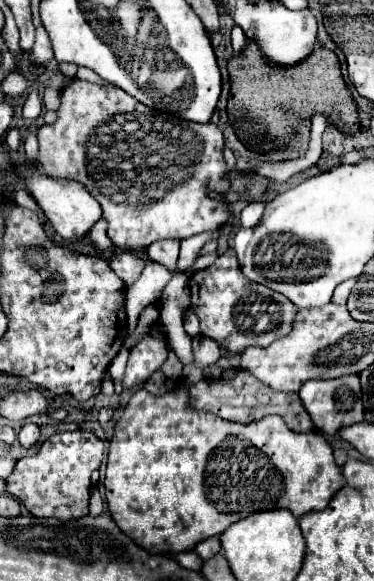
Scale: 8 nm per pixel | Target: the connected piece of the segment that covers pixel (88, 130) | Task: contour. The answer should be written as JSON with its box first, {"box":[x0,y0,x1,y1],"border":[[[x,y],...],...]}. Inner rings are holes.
{"box":[40,79,228,251],"border":[[[74,79],[62,89],[56,123],[40,127],[40,163],[52,175],[64,175],[82,183],[88,193],[102,205],[102,219],[108,223],[108,237],[112,243],[126,251],[142,251],[160,239],[186,239],[202,231],[222,227],[228,217],[228,205],[212,195],[224,195],[228,191],[226,167],[222,161],[224,137],[222,131],[212,123],[192,123],[168,113],[160,113],[142,105],[138,99],[122,91],[120,87],[96,85],[84,79]],[[134,179],[158,179],[150,185],[140,185]],[[158,187],[170,187],[162,197],[152,195]],[[132,209],[136,209],[136,221],[132,227]]]}

